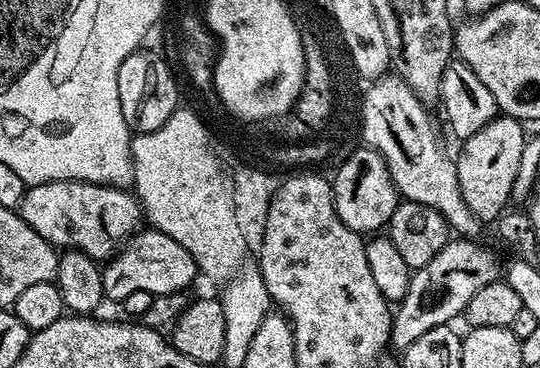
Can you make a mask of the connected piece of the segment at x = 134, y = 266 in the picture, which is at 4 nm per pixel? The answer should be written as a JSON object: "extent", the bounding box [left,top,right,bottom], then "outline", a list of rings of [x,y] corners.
{"extent":[101,227,198,303],"outline":[[[146,227],[139,230],[123,244],[123,247],[107,262],[101,272],[105,298],[111,302],[122,303],[126,297],[136,292],[148,292],[154,297],[162,294],[175,294],[177,291],[189,290],[189,286],[195,279],[198,279],[198,268],[194,257],[174,237],[166,237],[164,233],[153,227]]]}

